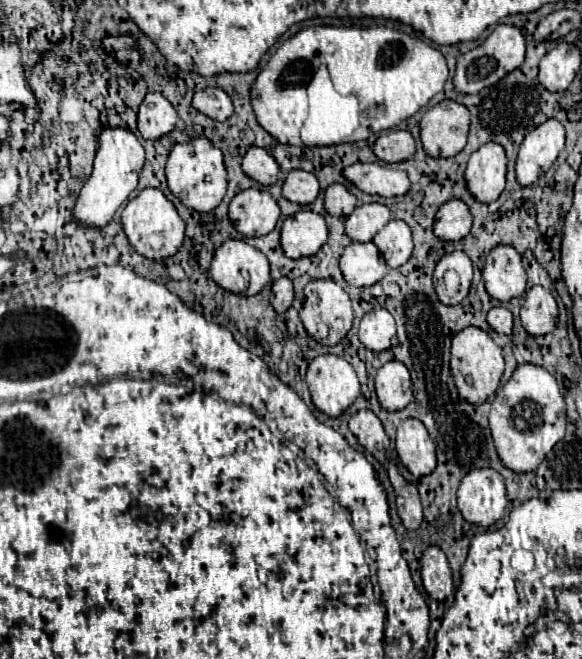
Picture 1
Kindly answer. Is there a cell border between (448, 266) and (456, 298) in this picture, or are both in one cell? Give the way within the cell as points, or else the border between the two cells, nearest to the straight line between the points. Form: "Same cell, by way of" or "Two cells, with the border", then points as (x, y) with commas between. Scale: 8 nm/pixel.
Same cell, by way of (460, 269), (464, 285), (461, 296)

